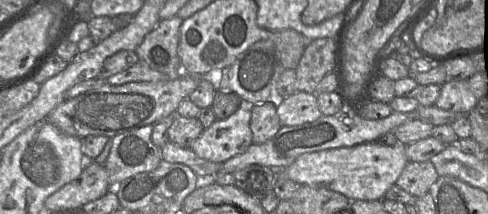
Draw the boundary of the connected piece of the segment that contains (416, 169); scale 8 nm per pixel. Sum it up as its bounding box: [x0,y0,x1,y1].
[396,160,439,197]

